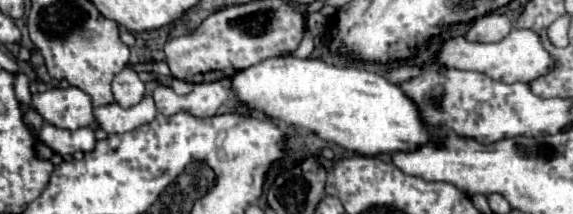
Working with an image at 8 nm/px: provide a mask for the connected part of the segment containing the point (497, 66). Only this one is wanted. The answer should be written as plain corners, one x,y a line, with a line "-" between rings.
514,28
504,40
494,42
494,44
470,42
470,40
466,40
466,36
454,36
454,38
442,42
442,46
436,54
436,60
448,68
476,70
476,72
490,76
492,80
500,80
500,82
508,82
508,84
530,82
530,80
546,74
554,66
554,60
540,44
540,38
532,30
518,30
518,28

